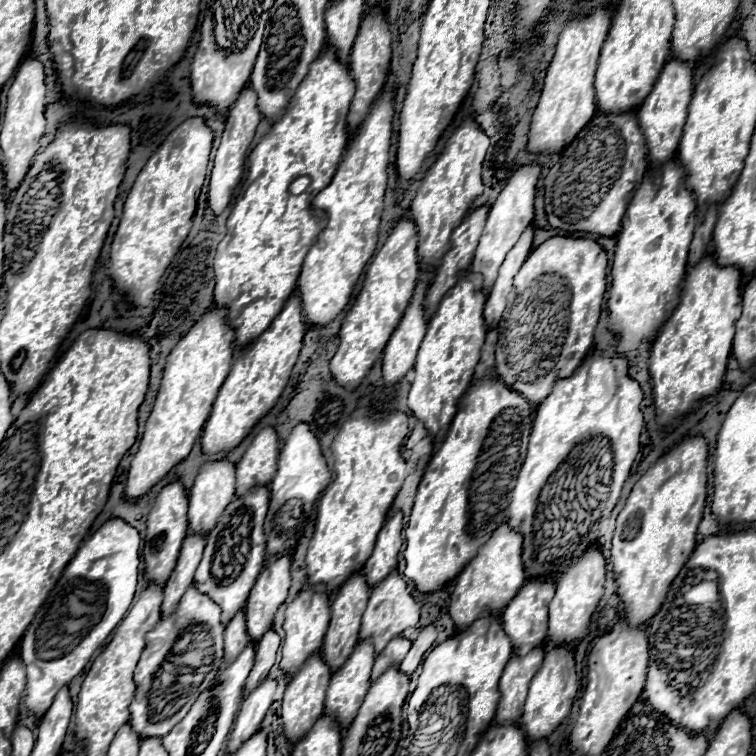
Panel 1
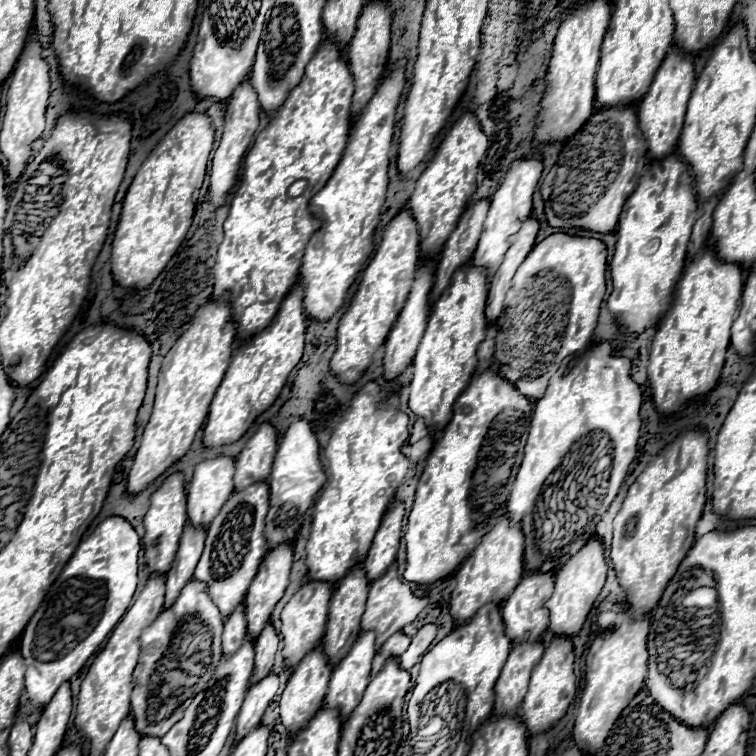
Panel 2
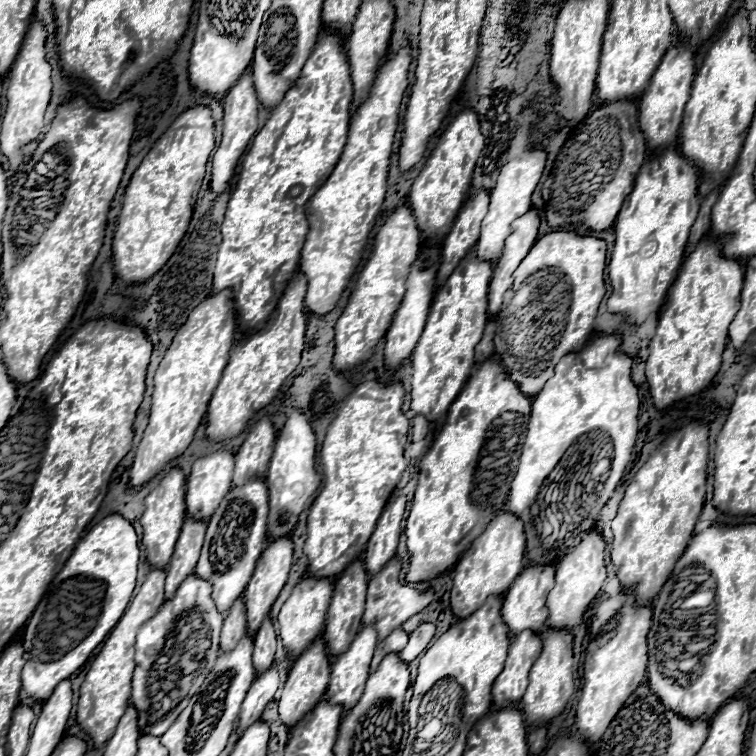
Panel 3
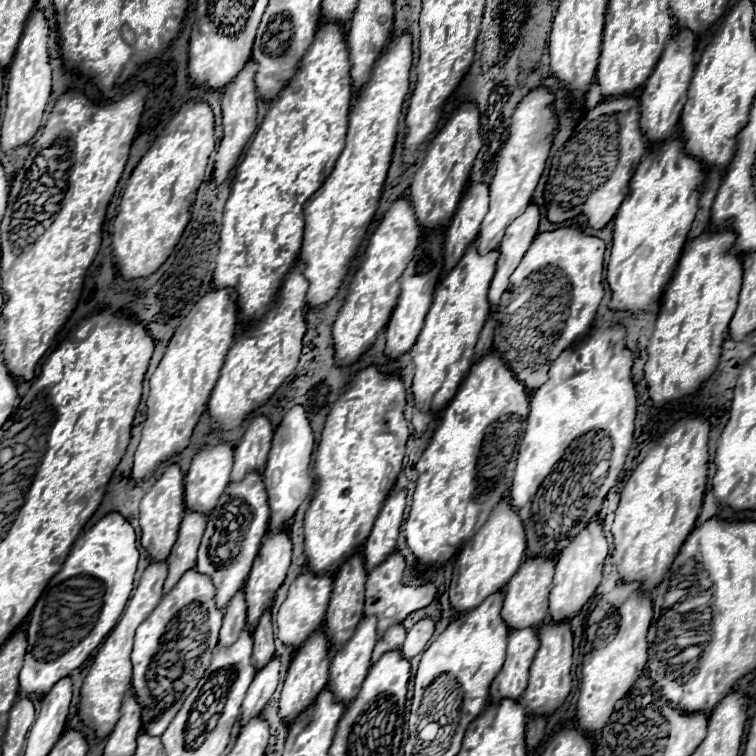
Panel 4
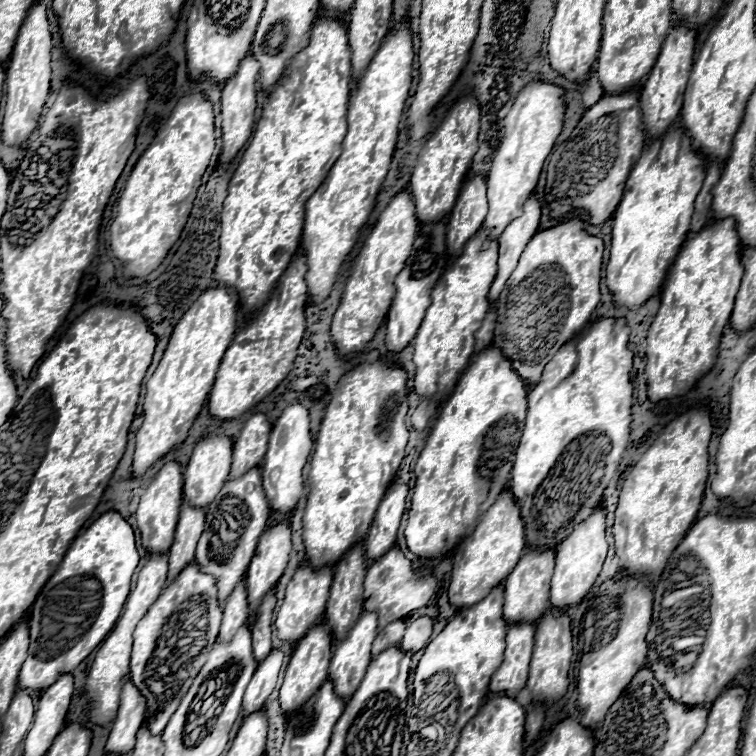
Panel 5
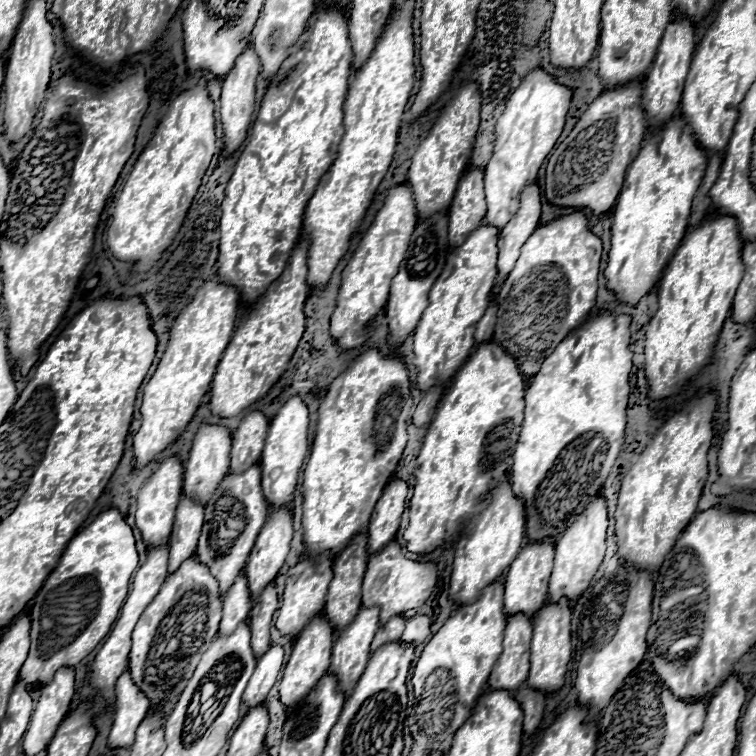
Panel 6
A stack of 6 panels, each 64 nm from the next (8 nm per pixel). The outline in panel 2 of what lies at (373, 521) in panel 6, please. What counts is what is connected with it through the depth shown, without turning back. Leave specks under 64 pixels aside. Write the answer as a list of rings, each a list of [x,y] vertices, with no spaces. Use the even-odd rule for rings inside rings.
[[[398,502],[384,514],[380,528],[368,550],[368,556],[364,560],[364,570],[370,580],[380,578],[388,570],[388,566],[396,560],[396,550],[400,546],[402,536],[402,518],[404,518],[402,502]]]

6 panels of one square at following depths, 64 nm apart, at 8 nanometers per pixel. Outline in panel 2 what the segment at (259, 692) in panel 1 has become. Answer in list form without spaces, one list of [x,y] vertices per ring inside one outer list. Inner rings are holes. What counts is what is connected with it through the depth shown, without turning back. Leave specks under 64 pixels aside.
[[[268,674],[258,684],[250,686],[244,704],[240,708],[240,714],[236,718],[236,742],[242,740],[252,728],[256,728],[262,720],[264,710],[272,704],[272,698],[278,690],[278,676]]]

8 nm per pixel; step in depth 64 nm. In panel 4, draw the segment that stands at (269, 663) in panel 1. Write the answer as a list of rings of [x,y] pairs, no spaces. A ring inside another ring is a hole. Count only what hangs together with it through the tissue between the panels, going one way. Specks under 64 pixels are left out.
[[[270,604],[264,610],[264,614],[262,614],[252,638],[254,638],[252,662],[260,670],[274,656],[274,634],[272,634],[272,622],[270,622]]]

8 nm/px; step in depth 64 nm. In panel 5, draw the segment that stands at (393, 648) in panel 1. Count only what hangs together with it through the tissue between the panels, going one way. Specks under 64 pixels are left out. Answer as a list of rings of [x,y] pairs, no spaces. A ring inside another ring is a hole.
[[[394,620],[390,622],[374,640],[372,644],[372,656],[380,654],[382,650],[390,648],[390,646],[398,646],[402,642],[402,636],[404,636],[404,630],[406,630],[406,622],[404,620]]]

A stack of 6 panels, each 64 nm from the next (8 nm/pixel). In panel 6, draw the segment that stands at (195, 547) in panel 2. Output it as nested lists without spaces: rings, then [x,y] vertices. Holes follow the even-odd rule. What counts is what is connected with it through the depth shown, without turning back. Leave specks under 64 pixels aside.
[[[182,496],[178,508],[176,508],[176,518],[174,518],[174,528],[170,534],[170,566],[168,572],[172,574],[178,570],[178,566],[194,556],[194,546],[198,544],[198,536],[204,524],[204,506],[194,502],[192,498]]]

